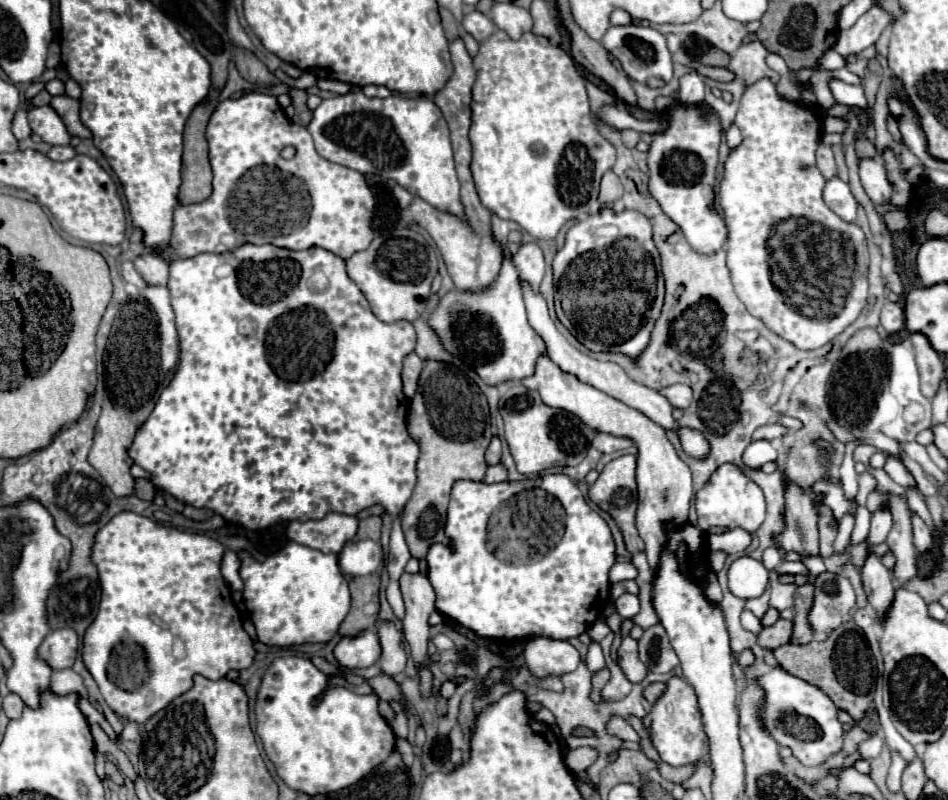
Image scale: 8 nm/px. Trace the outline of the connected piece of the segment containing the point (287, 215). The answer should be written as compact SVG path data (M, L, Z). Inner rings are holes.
M250 92L238 100L222 100L210 118L206 138L214 170L214 192L200 204L178 206L174 210L172 248L176 258L190 258L200 252L232 252L244 244L274 244L288 250L318 246L348 260L352 254L366 250L374 240L372 214L376 198L366 186L364 176L322 158L316 152L310 132L288 120L274 96ZM286 146L296 148L296 154L290 160L280 156Z

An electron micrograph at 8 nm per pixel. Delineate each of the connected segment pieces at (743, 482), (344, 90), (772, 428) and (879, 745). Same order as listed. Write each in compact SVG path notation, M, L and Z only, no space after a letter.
M720 464L716 472L710 476L706 486L696 494L696 512L698 512L698 526L704 534L722 534L726 530L742 528L754 534L760 524L764 522L764 494L760 486L744 474L738 464Z
M318 80L316 86L320 90L326 90L326 92L332 92L334 94L348 94L350 92L350 86L346 82L340 82L340 80Z
M766 424L766 426L760 426L754 434L752 434L752 440L776 440L776 438L782 438L788 430L780 424Z
M870 736L866 742L862 742L860 744L860 752L862 752L862 756L866 758L866 760L872 760L872 758L876 758L880 752L882 752L882 748L884 748L884 738L880 738L880 736Z

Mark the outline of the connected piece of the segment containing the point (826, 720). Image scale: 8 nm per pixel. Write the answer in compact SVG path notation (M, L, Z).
M776 666L766 674L756 678L756 684L764 690L764 702L760 710L760 720L764 730L780 744L792 750L804 766L822 764L828 756L842 750L844 728L838 720L838 708L818 686L788 674L784 668Z

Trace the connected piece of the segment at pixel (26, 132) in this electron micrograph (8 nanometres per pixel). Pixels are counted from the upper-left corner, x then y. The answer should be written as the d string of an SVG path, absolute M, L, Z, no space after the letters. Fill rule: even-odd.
M20 108L20 110L16 112L16 116L14 116L12 132L14 132L14 136L16 136L18 140L26 140L26 138L32 136L32 128L30 128L30 124L28 124L28 116L26 116L26 112L24 112L22 108Z

